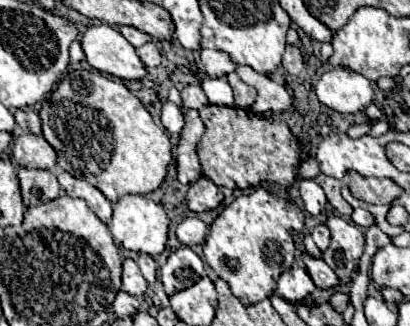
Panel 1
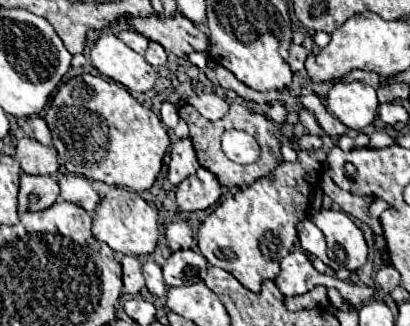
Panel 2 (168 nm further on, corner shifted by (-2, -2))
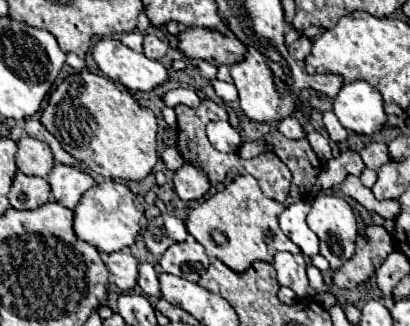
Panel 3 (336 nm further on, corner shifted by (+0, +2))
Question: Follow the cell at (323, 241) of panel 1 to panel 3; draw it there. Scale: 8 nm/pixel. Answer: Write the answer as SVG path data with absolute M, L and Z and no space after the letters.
M297 201L285 209L279 217L281 231L305 253L305 255L317 255L319 253L319 241L317 235L309 229L305 217L309 213L309 201Z

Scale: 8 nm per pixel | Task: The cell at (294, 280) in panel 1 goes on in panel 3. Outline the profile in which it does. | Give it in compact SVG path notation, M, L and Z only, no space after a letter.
M277 253L273 259L277 281L283 287L291 287L297 297L307 297L311 293L309 281L305 275L305 259L301 255Z

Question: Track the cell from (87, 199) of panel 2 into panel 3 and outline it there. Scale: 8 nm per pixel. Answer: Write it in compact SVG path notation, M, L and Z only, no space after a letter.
M57 163L51 169L47 183L49 183L51 195L55 197L57 203L61 203L69 209L75 209L81 195L95 185L95 179L89 173L83 173L75 167L67 167L67 165Z

